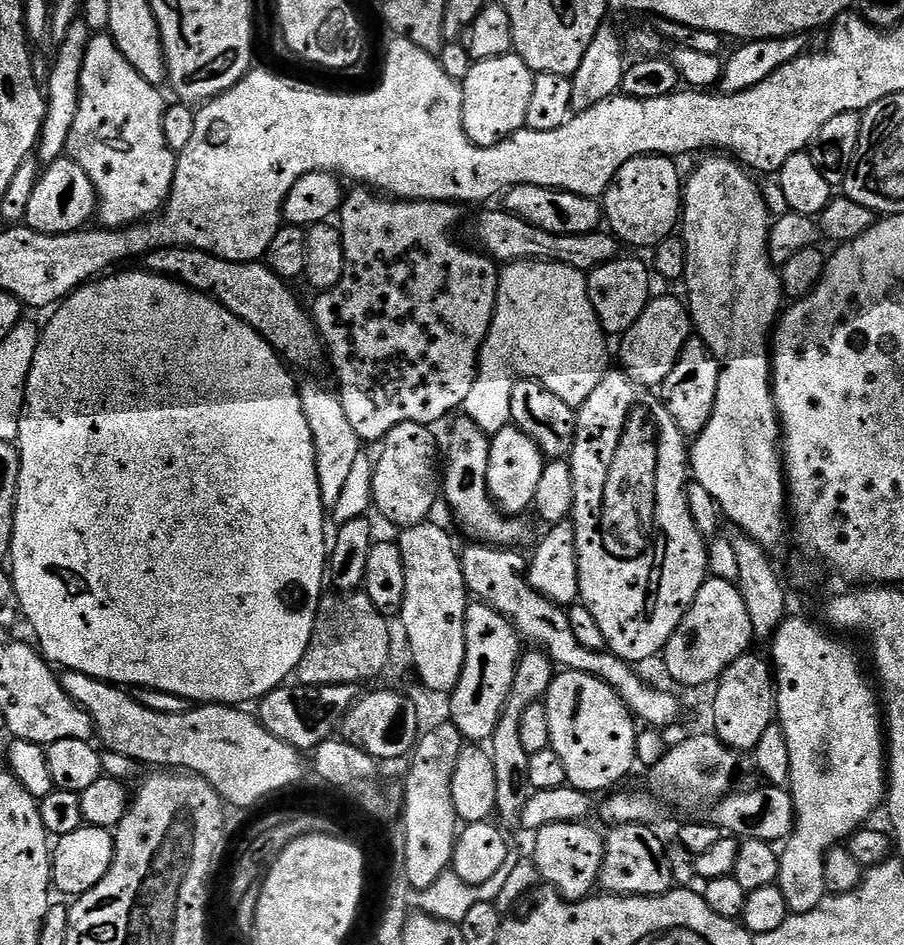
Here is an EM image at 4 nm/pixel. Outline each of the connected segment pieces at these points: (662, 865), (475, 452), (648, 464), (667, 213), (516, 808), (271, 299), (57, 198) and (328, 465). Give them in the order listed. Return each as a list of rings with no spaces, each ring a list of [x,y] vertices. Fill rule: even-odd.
[[[618,824],[607,829],[598,881],[605,893],[613,896],[665,896],[673,891],[668,850],[656,830],[646,824]]]
[[[467,418],[453,419],[452,437],[448,440],[448,461],[442,464],[442,500],[452,507],[456,520],[473,536],[473,541],[488,546],[520,546],[524,540],[523,519],[509,518],[488,494],[489,437]]]
[[[610,370],[602,378],[602,382],[598,382],[598,386],[595,387],[590,393],[590,398],[586,398],[586,402],[578,410],[576,417],[576,441],[572,447],[572,454],[570,457],[570,463],[572,466],[572,481],[574,482],[574,498],[572,499],[572,515],[570,517],[573,524],[576,526],[576,558],[578,568],[578,586],[579,603],[583,605],[586,610],[594,616],[594,620],[598,622],[598,627],[602,630],[602,636],[605,638],[607,644],[607,651],[612,652],[620,660],[626,660],[633,666],[640,666],[643,660],[648,660],[651,656],[659,657],[664,651],[664,647],[668,644],[668,639],[674,634],[674,630],[682,622],[682,618],[688,613],[688,607],[694,602],[694,598],[698,594],[698,590],[704,581],[709,579],[710,572],[708,572],[708,548],[706,545],[706,538],[698,530],[698,526],[694,522],[694,518],[690,514],[690,502],[688,501],[688,489],[686,485],[690,480],[690,444],[686,439],[683,432],[678,430],[678,422],[674,422],[674,418],[670,418],[670,410],[666,410],[663,400],[655,391],[649,390],[646,386],[642,386],[638,382],[634,382],[627,376],[623,370]]]
[[[635,156],[633,160],[628,160],[618,170],[618,174],[612,180],[612,184],[606,191],[604,191],[602,197],[602,216],[606,221],[607,227],[610,229],[613,236],[617,240],[623,242],[625,245],[633,244],[636,248],[645,248],[645,250],[651,250],[656,247],[658,242],[662,242],[670,235],[673,235],[677,231],[678,225],[682,220],[682,172],[676,169],[677,161],[671,156]]]
[[[537,648],[528,651],[521,655],[516,665],[514,685],[507,696],[506,706],[499,718],[498,726],[488,742],[488,751],[494,762],[494,774],[497,776],[496,814],[502,821],[513,825],[519,821],[521,812],[532,793],[528,785],[530,754],[523,749],[522,745],[522,714],[526,712],[526,707],[545,697],[556,674],[552,661],[544,652]]]
[[[159,248],[148,252],[142,258],[143,271],[152,272],[156,276],[166,276],[169,280],[179,280],[181,284],[192,288],[195,292],[203,292],[217,300],[224,308],[232,311],[242,322],[246,322],[256,333],[263,338],[269,346],[275,348],[287,361],[304,367],[316,368],[326,356],[326,349],[316,330],[316,321],[310,315],[307,307],[303,308],[289,285],[278,274],[269,270],[267,263],[257,262],[230,262],[218,258],[209,252],[197,248]]]
[[[71,158],[55,160],[47,165],[36,177],[34,194],[30,197],[30,206],[26,206],[24,220],[27,227],[47,236],[64,236],[68,232],[79,232],[88,219],[98,212],[96,188],[90,182],[86,170],[78,166]]]
[[[320,384],[299,385],[302,410],[306,414],[306,422],[310,422],[310,434],[314,438],[314,454],[318,466],[318,490],[322,494],[325,509],[331,510],[340,498],[353,467],[354,458],[362,450],[362,441],[354,434],[354,426],[346,419],[346,410],[342,410],[339,395]]]

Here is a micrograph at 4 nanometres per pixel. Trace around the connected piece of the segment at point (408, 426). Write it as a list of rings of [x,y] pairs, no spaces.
[[[404,422],[394,426],[381,441],[382,452],[373,465],[372,490],[375,509],[400,528],[423,523],[440,492],[438,450],[435,432],[429,425]]]

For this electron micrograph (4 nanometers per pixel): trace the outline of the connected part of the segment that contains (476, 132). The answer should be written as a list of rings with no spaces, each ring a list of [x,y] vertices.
[[[509,54],[475,61],[462,81],[462,126],[470,142],[489,148],[502,142],[506,137],[514,135],[515,132],[521,131],[526,122],[526,110],[530,107],[530,94],[534,94],[535,81],[536,76],[532,69],[528,68],[526,62],[522,62],[522,58],[518,55]]]

